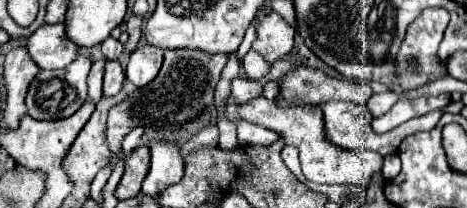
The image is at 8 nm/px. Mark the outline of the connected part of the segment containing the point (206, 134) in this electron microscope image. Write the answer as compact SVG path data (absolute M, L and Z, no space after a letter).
M209 125L205 129L201 129L197 135L193 135L183 147L181 147L181 157L189 157L195 149L199 147L215 147L219 141L219 131L217 131L217 125Z

